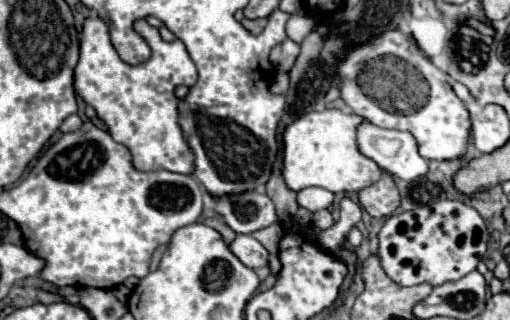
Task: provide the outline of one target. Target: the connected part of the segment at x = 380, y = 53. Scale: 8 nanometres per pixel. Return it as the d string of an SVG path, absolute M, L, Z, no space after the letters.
M400 29L384 31L366 41L364 45L348 45L348 57L340 61L334 85L340 89L340 97L358 117L378 127L410 131L418 143L418 153L424 159L454 159L466 153L470 131L470 117L466 105L452 91L448 77L442 77L442 71L418 51L416 41Z

